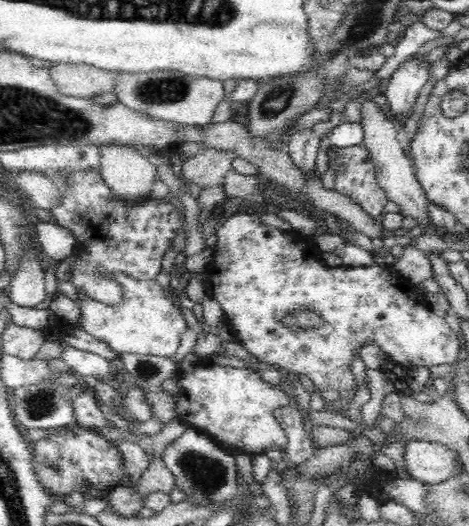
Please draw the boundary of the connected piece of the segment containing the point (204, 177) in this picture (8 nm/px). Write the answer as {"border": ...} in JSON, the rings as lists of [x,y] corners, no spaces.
{"border":[[[202,148],[195,156],[191,156],[187,161],[181,163],[181,170],[177,173],[181,182],[189,188],[191,183],[199,185],[201,188],[213,187],[223,184],[227,171],[231,171],[231,162],[236,157],[232,151],[223,151],[222,149]]]}

